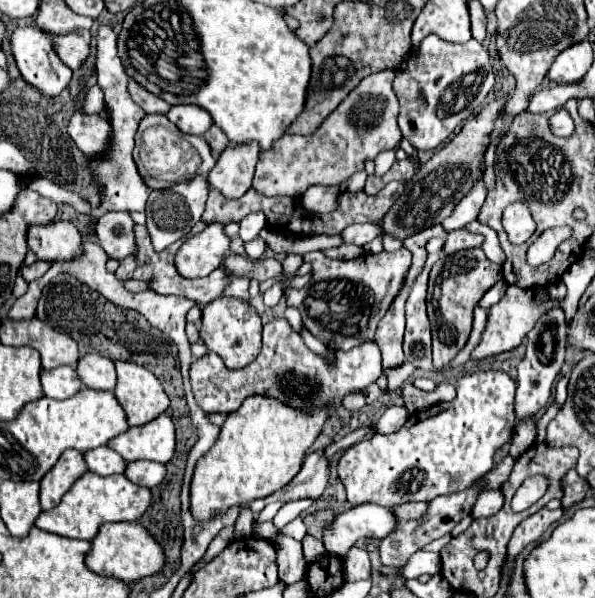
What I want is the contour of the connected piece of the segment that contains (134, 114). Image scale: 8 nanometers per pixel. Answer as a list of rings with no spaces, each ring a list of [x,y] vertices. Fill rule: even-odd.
[[[100,26],[98,28],[98,60],[96,60],[96,70],[98,70],[98,86],[104,92],[106,108],[110,110],[110,126],[112,126],[112,152],[104,160],[92,160],[88,166],[92,170],[92,176],[96,184],[104,184],[106,198],[102,200],[102,206],[96,208],[94,218],[100,218],[108,210],[124,210],[124,212],[144,212],[146,200],[148,200],[148,188],[144,186],[144,180],[140,178],[136,164],[132,160],[132,148],[134,148],[134,136],[138,130],[140,120],[146,116],[146,112],[130,98],[128,94],[128,74],[124,72],[124,64],[118,58],[118,48],[116,40],[118,34],[110,26]]]

